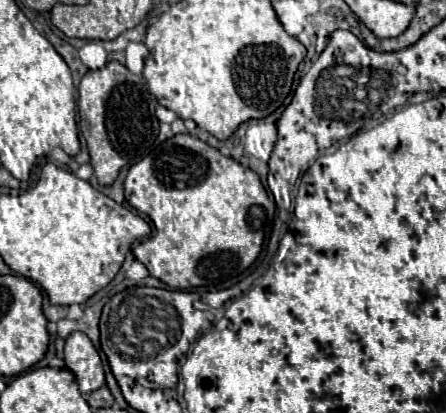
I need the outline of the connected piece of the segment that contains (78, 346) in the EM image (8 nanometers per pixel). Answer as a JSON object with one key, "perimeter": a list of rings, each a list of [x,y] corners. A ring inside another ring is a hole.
{"perimeter":[[[72,332],[66,338],[64,346],[64,362],[70,372],[76,376],[82,394],[94,392],[106,384],[104,368],[100,354],[84,332]]]}

